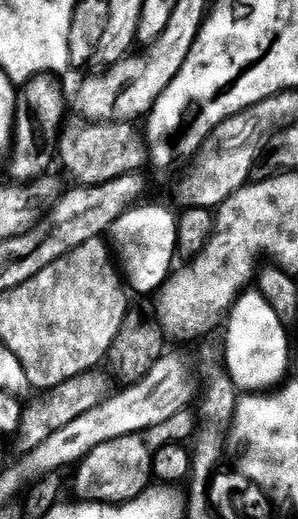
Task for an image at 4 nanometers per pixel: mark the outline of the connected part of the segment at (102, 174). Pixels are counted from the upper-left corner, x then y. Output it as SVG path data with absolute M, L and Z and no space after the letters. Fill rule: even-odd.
M128 122L91 123L87 127L78 129L73 136L65 135L58 144L58 160L64 163L65 170L76 179L73 181L77 185L105 184L119 176L141 171L145 167L143 164L146 144L140 128L138 130Z

